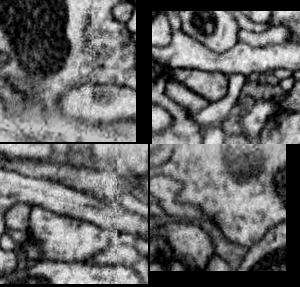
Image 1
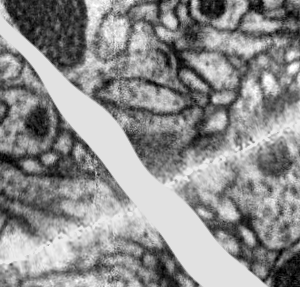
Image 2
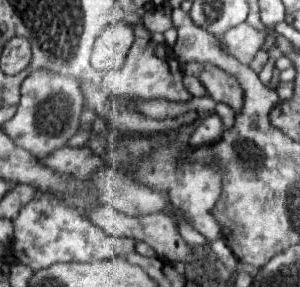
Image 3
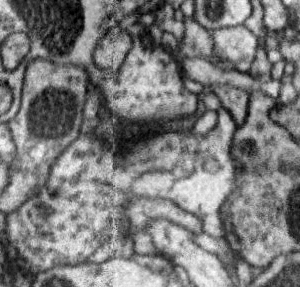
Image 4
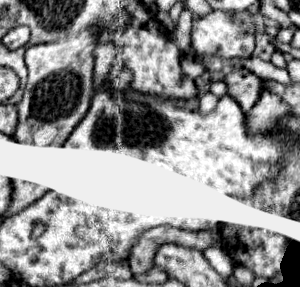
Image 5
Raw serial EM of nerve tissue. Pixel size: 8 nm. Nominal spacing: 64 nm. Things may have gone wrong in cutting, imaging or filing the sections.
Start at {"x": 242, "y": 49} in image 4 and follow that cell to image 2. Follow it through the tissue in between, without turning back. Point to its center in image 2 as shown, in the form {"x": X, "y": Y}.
{"x": 254, "y": 23}

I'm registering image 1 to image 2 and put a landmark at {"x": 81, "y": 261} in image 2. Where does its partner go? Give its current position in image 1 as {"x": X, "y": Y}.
{"x": 87, "y": 253}

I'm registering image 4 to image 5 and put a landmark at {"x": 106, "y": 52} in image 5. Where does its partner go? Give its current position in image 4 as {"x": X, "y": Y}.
{"x": 100, "y": 78}

